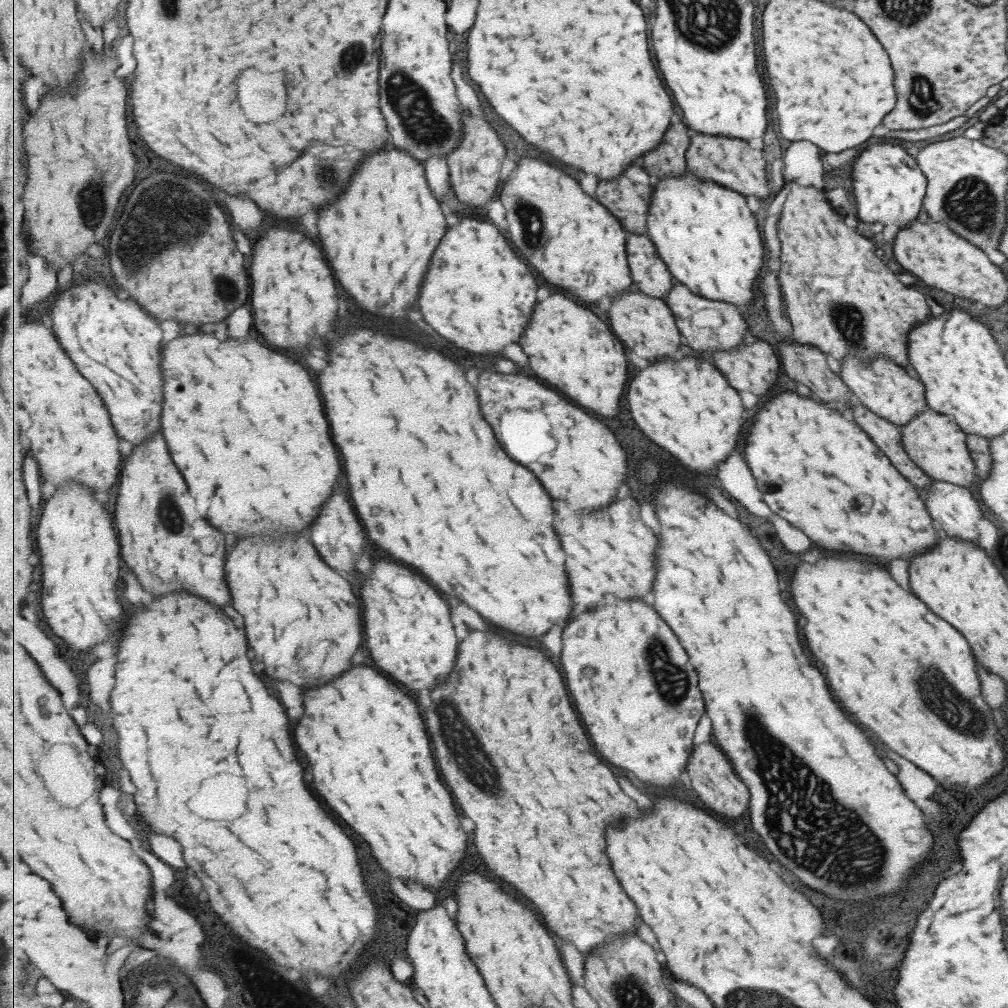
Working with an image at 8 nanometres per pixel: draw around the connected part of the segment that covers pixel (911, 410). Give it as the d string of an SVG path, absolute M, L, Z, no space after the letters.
M847 354L841 362L839 378L852 392L855 400L898 428L911 422L926 406L923 383L909 377L903 367L897 366L886 356L877 356L875 360L862 362L856 356Z

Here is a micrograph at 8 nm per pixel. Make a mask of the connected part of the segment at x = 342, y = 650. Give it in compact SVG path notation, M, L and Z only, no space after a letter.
M293 536L289 540L279 540L277 544L271 538L243 540L235 552L229 554L227 572L229 588L235 598L235 610L245 616L247 638L255 650L255 658L265 664L265 674L271 680L291 680L305 690L333 682L327 678L337 678L353 668L353 656L361 648L363 640L361 604L351 588L351 582L327 566L315 546L309 542L309 536Z

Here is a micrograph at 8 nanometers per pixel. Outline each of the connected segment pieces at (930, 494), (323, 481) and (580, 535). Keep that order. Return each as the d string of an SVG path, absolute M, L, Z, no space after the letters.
M930 479L931 485L918 490L929 518L946 536L978 544L975 523L982 518L977 501L967 489L955 484Z
M195 334L195 336L181 336L179 340L175 340L173 344L167 344L165 350L163 350L163 374L165 374L165 380L167 380L167 400L165 400L165 412L163 412L163 434L167 436L167 444L171 444L171 456L175 456L175 464L179 464L179 468L183 468L183 476L187 476L187 484L191 484L191 492L195 492L195 500L199 500L199 512L203 512L203 516L207 516L211 522L215 522L215 526L225 532L227 536L231 538L247 538L247 536L283 536L283 534L293 534L293 532L301 532L305 530L309 524L313 524L317 518L319 518L319 512L321 508L325 506L325 502L333 496L333 490L337 488L339 484L339 476L341 476L341 460L339 460L339 454L337 454L337 448L333 444L333 438L331 438L331 426L329 426L329 420L327 420L327 414L325 414L325 406L321 402L321 396L319 396L319 388L317 384L313 382L309 370L303 368L303 364L299 364L295 358L289 358L285 354L279 354L267 346L263 346L261 342L257 342L257 338L251 338L247 342L239 342L239 340L229 340L229 342L221 342L217 340L213 334Z
M557 500L555 514L561 544L569 554L567 572L571 576L571 590L579 606L603 608L605 600L595 600L603 594L615 594L619 598L645 598L653 590L654 572L657 572L657 554L654 551L659 548L659 540L643 522L637 500L617 500L601 512L571 510L563 500Z

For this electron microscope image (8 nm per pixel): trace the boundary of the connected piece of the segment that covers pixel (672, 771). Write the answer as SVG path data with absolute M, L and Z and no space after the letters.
M607 596L605 610L575 612L573 622L563 630L563 644L563 668L569 688L602 756L617 768L633 772L639 782L673 792L681 784L683 770L689 764L695 748L695 730L706 708L697 670L695 666L687 666L689 656L677 634L645 602Z

